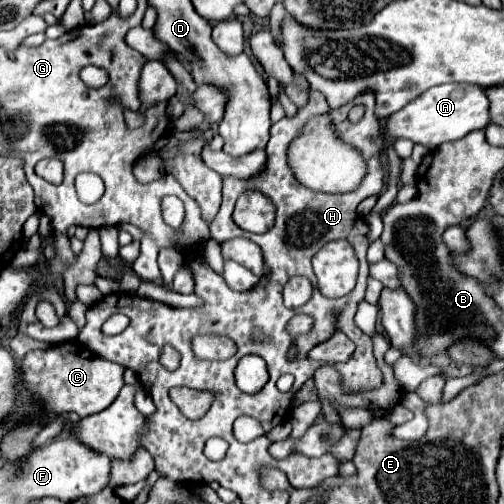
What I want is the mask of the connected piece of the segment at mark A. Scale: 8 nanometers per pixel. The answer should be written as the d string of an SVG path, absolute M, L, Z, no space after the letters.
M449 83L431 87L421 97L409 101L403 109L399 109L399 113L387 117L383 135L391 143L397 139L409 139L431 151L437 149L441 143L457 141L475 129L485 129L487 123L489 123L489 99L485 97L485 89L469 83L467 85Z

